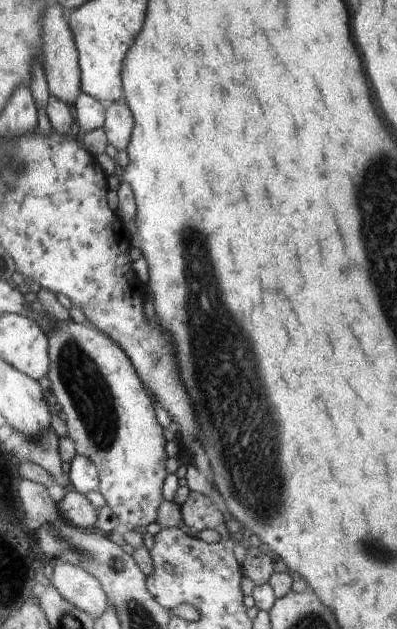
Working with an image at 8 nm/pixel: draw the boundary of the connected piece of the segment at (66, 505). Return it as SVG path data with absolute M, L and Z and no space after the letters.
M67 491L63 499L57 502L61 517L73 527L82 530L94 530L97 523L98 510L85 495L76 491Z

